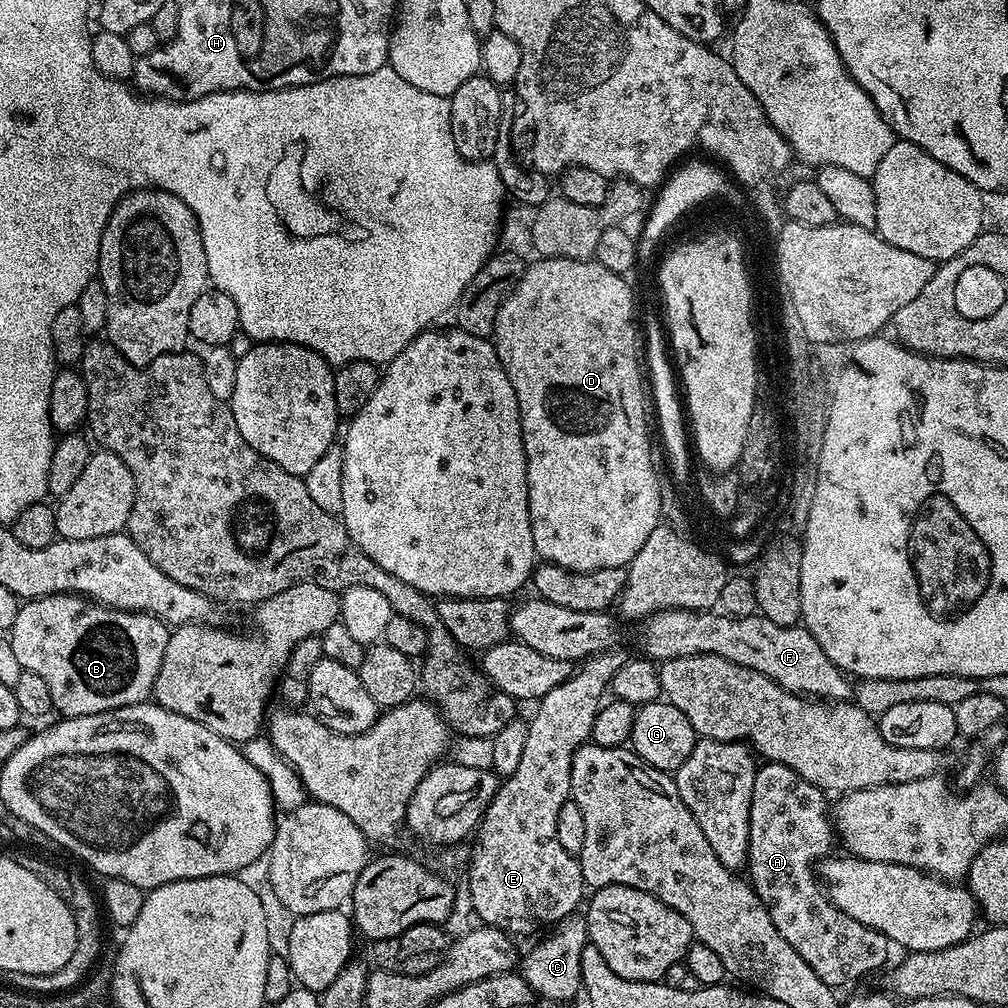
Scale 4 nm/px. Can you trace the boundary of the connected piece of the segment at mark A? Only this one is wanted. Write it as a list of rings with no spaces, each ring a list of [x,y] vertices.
[[[761,763],[756,770],[754,794],[750,798],[750,846],[746,872],[752,889],[766,906],[774,926],[778,926],[778,934],[782,934],[786,942],[790,942],[790,946],[794,946],[794,950],[806,958],[810,970],[814,970],[822,982],[841,986],[847,982],[848,975],[878,971],[888,960],[890,941],[878,930],[862,926],[862,922],[854,922],[850,914],[838,910],[828,901],[813,868],[817,861],[833,851],[834,825],[830,819],[830,804],[824,800],[827,800],[825,792],[806,782],[806,778],[790,770],[790,766]]]

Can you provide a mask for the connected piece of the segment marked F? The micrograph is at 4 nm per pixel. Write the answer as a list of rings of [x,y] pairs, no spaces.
[[[671,608],[644,617],[640,628],[640,648],[653,662],[673,660],[694,654],[714,654],[766,674],[778,686],[801,696],[829,702],[844,702],[853,695],[849,677],[841,672],[818,646],[818,642],[803,626],[778,626],[765,616],[729,616],[719,610]]]

